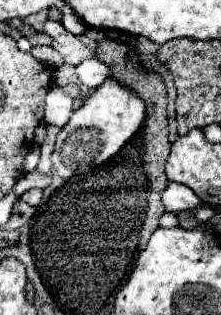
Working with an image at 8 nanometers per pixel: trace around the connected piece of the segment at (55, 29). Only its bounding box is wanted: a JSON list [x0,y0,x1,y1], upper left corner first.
[44,20,96,66]

